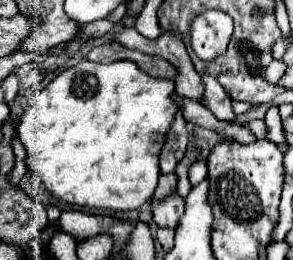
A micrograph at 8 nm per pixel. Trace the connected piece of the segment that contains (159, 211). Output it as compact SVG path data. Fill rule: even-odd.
M174 193L174 195L170 195L168 199L164 199L158 205L152 203L152 215L154 215L154 221L160 227L176 229L178 227L178 221L184 215L184 199L178 193Z

